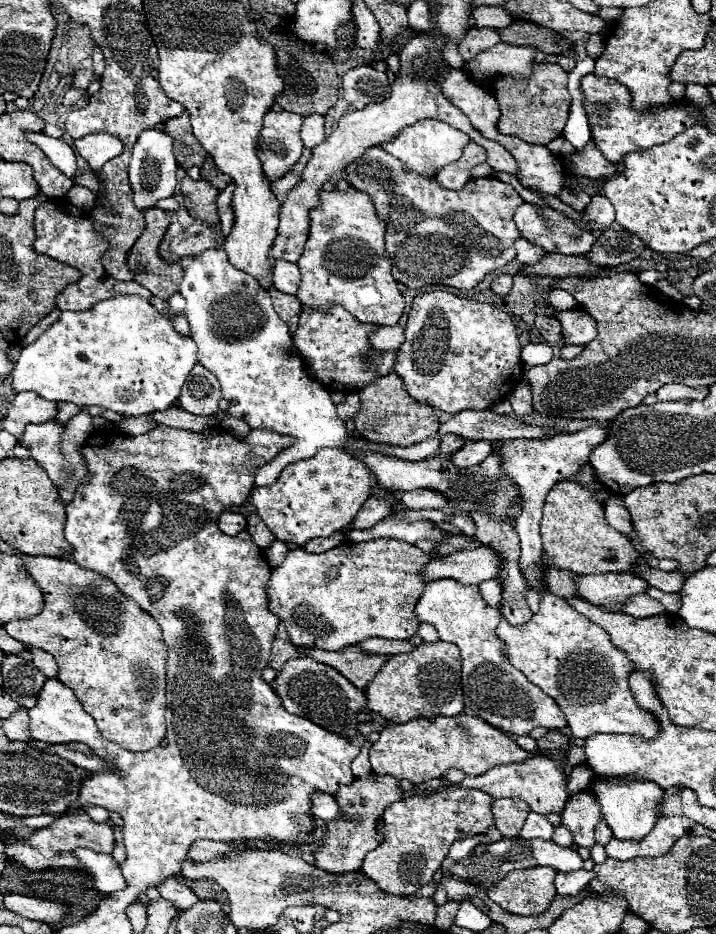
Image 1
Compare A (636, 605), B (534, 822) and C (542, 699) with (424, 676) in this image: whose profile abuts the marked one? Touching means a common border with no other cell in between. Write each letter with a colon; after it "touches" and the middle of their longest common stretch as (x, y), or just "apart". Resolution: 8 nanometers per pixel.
A: apart
B: apart
C: touches (460, 669)

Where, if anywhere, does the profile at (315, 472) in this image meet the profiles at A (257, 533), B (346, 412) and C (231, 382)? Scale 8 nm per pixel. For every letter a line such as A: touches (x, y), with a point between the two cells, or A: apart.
A: touches (265, 524)
B: apart
C: touches (298, 461)

